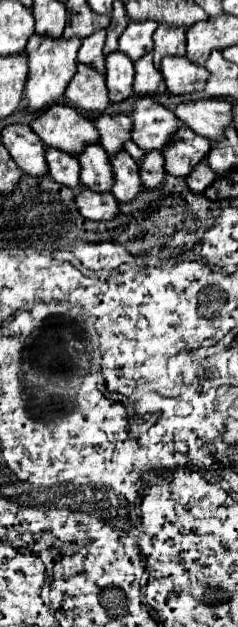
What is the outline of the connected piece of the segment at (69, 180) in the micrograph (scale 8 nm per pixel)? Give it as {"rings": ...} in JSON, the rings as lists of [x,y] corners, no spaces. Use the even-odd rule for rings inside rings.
{"rings":[[[47,149],[47,165],[49,165],[49,175],[57,179],[61,185],[69,187],[79,187],[79,161],[75,155],[65,155],[63,151]]]}

